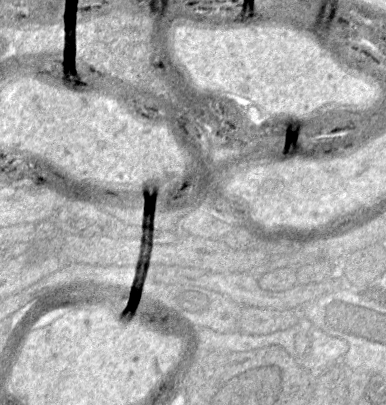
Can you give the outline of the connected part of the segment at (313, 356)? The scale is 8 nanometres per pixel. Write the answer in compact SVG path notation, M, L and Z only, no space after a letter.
M313 326L309 352L299 360L299 363L311 374L317 375L327 366L340 362L348 349L349 345L345 340Z

